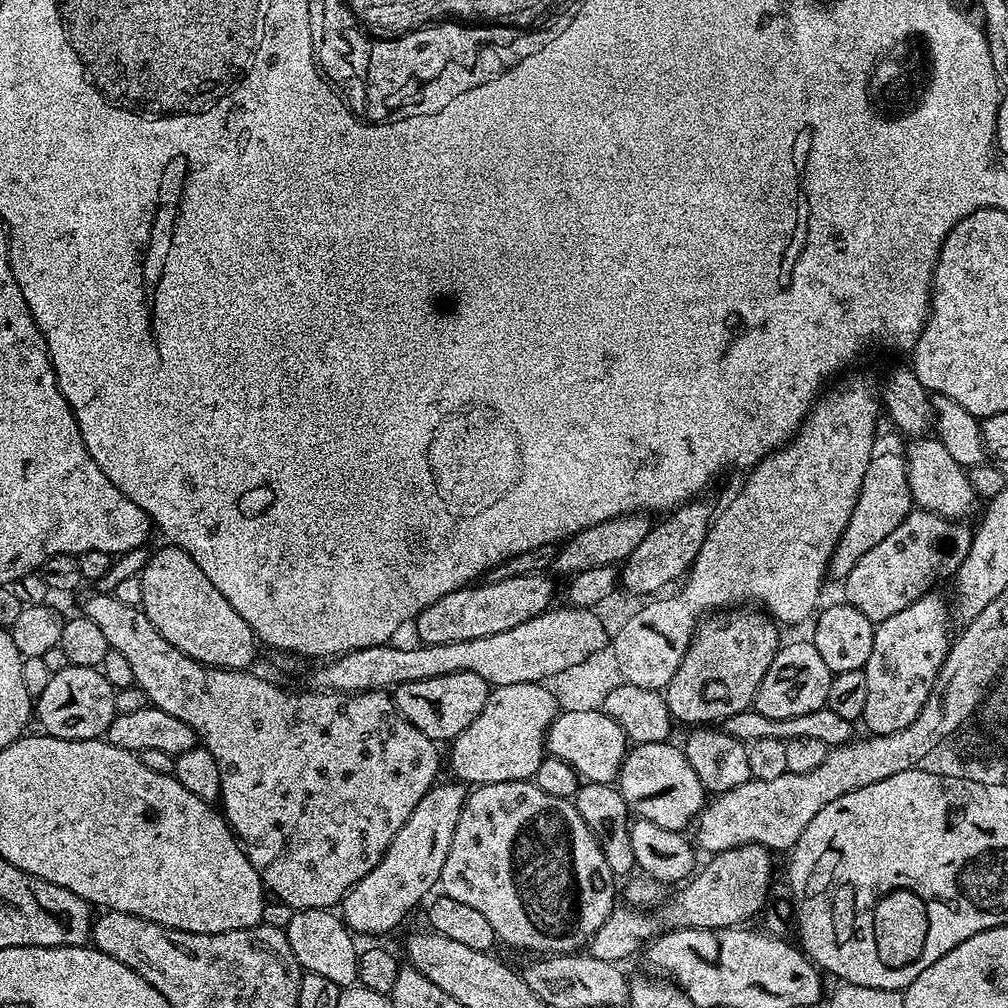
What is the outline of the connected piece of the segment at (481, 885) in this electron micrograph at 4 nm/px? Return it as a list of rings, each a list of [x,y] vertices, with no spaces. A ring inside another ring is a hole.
[[[515,780],[514,782],[494,782],[493,784],[482,784],[473,787],[468,793],[468,802],[465,804],[462,814],[458,818],[458,826],[454,830],[454,842],[450,842],[450,854],[446,854],[446,866],[442,866],[442,874],[440,875],[439,887],[442,889],[443,895],[454,898],[457,902],[463,902],[465,906],[471,906],[472,909],[481,912],[485,918],[490,922],[490,926],[494,926],[496,931],[497,941],[503,942],[504,940],[508,944],[513,944],[516,948],[529,948],[530,951],[536,952],[534,954],[559,954],[559,953],[579,953],[581,949],[587,945],[598,929],[602,926],[608,918],[610,918],[612,912],[617,907],[618,901],[616,901],[616,884],[618,884],[617,877],[612,875],[612,867],[610,862],[606,860],[606,854],[602,850],[600,845],[600,839],[592,833],[590,826],[586,824],[582,818],[582,814],[578,814],[575,803],[572,800],[563,800],[562,798],[554,798],[554,794],[546,794],[546,790],[542,790],[532,780]]]

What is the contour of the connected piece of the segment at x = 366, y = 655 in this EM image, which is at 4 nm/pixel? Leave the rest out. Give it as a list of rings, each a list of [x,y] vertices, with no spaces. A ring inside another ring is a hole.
[[[549,607],[548,611],[530,618],[530,622],[521,622],[510,630],[502,630],[502,634],[486,634],[486,638],[470,638],[466,642],[446,642],[445,644],[417,643],[416,648],[395,648],[395,643],[389,642],[370,646],[362,650],[343,653],[329,659],[312,676],[311,687],[316,690],[330,692],[383,692],[395,689],[397,684],[418,682],[426,678],[442,678],[442,674],[458,674],[469,672],[478,674],[492,688],[514,686],[515,684],[535,684],[548,682],[554,674],[562,674],[569,666],[578,666],[590,654],[605,651],[610,640],[610,632],[604,629],[602,621],[596,617],[597,613],[591,608]]]

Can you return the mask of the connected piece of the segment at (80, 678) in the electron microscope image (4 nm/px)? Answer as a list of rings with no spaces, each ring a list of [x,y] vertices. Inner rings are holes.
[[[69,664],[66,670],[52,673],[46,690],[35,697],[34,716],[47,735],[63,740],[94,740],[103,737],[110,722],[118,713],[115,706],[117,689],[106,682],[99,668],[74,666]]]

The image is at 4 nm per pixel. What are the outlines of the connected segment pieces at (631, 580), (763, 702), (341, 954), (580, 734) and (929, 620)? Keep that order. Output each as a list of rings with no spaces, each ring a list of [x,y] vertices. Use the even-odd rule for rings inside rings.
[[[704,498],[681,504],[663,518],[657,519],[646,538],[623,562],[622,571],[618,576],[622,588],[633,592],[636,596],[649,595],[648,597],[651,597],[656,594],[651,594],[651,592],[656,592],[659,588],[666,587],[667,584],[675,585],[691,569],[692,563],[698,558],[698,550],[702,550],[702,542],[706,542],[706,534],[710,530],[713,519],[714,508],[711,508]]]
[[[807,639],[796,640],[793,644],[785,643],[774,662],[770,662],[766,678],[762,678],[754,708],[772,719],[798,718],[799,715],[810,714],[827,705],[833,675],[826,662],[822,662],[822,654],[818,654],[818,650]]]
[[[301,908],[291,913],[286,931],[290,950],[294,950],[294,958],[298,958],[304,972],[322,974],[322,978],[330,978],[341,990],[353,987],[357,983],[358,947],[352,939],[353,933],[335,911],[327,908]]]
[[[602,710],[561,711],[548,728],[546,741],[551,755],[574,766],[581,779],[590,784],[612,784],[620,775],[629,747],[630,741],[622,726]]]
[[[929,590],[925,596],[906,606],[906,610],[898,610],[898,614],[890,614],[890,618],[879,621],[875,629],[874,646],[870,646],[870,658],[863,668],[866,674],[867,697],[862,724],[868,727],[867,731],[871,735],[885,736],[908,728],[910,722],[918,718],[918,710],[926,706],[926,698],[930,698],[930,690],[938,678],[938,670],[946,658],[950,643],[948,620],[944,617],[944,600],[936,590]]]

